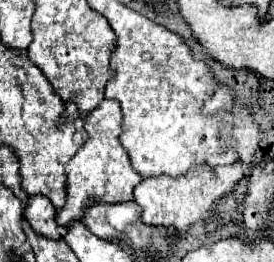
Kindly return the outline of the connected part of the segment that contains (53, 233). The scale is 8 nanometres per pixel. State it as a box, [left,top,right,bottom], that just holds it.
[24,197,62,239]

